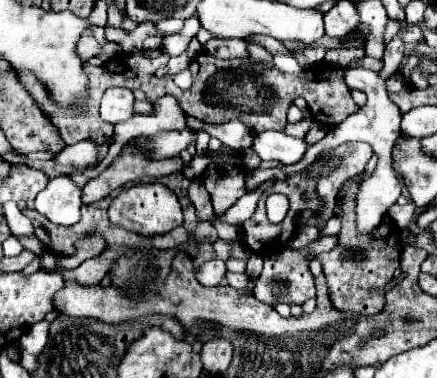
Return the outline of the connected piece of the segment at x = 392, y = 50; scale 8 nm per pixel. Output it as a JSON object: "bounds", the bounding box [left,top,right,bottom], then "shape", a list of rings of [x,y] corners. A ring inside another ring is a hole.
{"bounds":[377,24,413,80],"shape":[[[405,24],[397,36],[391,38],[391,42],[385,46],[385,54],[383,54],[383,68],[377,72],[379,78],[387,80],[389,76],[393,76],[397,70],[399,70],[399,64],[403,60],[403,52],[405,52],[405,44],[403,44],[403,30],[407,26],[413,26],[413,24]]]}

